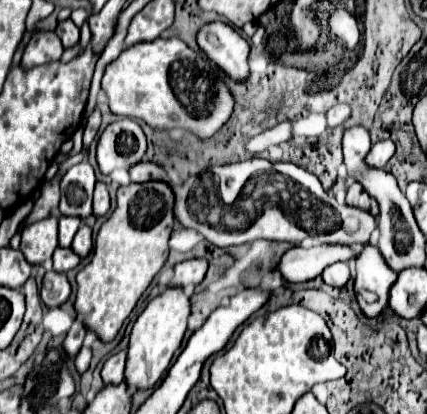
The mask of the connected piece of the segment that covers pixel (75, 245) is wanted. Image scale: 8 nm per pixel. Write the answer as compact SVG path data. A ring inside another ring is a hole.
M82 224L82 226L78 228L78 232L76 232L76 236L74 236L74 242L72 242L72 250L74 250L80 258L88 256L88 252L92 250L92 230L90 230L90 226Z

